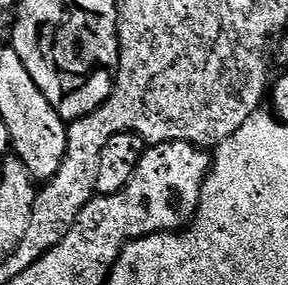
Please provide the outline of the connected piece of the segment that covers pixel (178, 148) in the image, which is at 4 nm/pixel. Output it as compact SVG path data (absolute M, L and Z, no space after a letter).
M175 140L172 144L157 144L148 147L143 153L141 162L137 166L137 170L133 174L133 178L129 178L128 186L133 186L135 180L143 180L151 186L151 188L161 188L167 196L169 202L175 210L175 220L177 226L161 226L161 232L178 233L180 230L186 229L188 225L195 219L195 211L199 211L199 203L195 200L195 192L200 195L203 192L203 183L207 181L207 173L210 172L213 160L210 155L207 156L206 151L200 150L196 145L187 144L184 140Z

